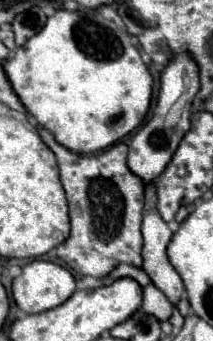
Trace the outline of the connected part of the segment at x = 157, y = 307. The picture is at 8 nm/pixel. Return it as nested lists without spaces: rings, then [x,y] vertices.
[[[148,284],[144,288],[144,292],[142,292],[142,308],[146,312],[150,312],[152,316],[158,316],[158,320],[168,320],[170,314],[172,314],[170,300],[154,284]]]

